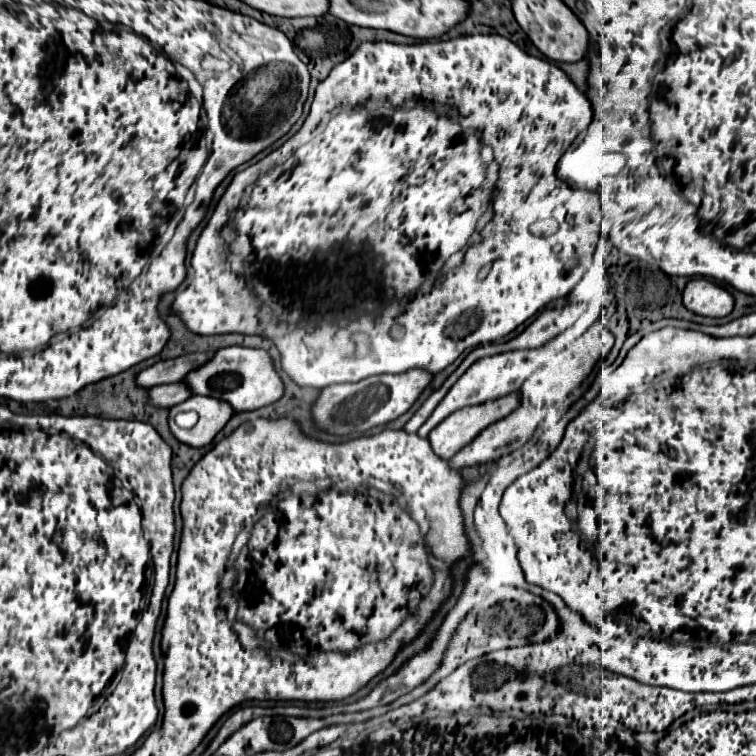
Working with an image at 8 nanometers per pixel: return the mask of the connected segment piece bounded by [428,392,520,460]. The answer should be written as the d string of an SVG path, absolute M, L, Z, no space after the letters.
M502 396L494 402L484 402L480 406L468 406L456 410L444 422L440 422L428 436L432 450L442 460L450 460L460 448L470 444L486 426L508 416L520 406L520 396Z

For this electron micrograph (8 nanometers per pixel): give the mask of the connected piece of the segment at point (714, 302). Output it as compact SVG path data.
M706 278L690 280L682 292L682 302L690 312L710 318L728 316L734 306L732 294Z

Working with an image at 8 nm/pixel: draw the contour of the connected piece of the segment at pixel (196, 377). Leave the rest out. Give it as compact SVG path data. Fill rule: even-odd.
M244 346L220 348L206 364L188 372L188 376L182 382L192 390L192 394L202 394L228 402L234 408L234 412L246 412L268 406L280 400L284 394L282 380L276 374L270 356L264 350Z

